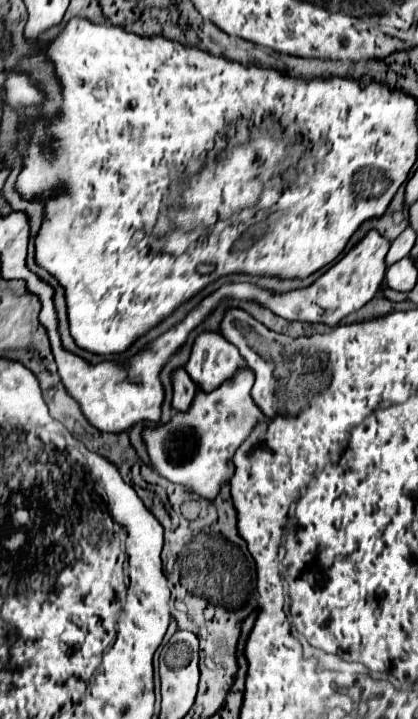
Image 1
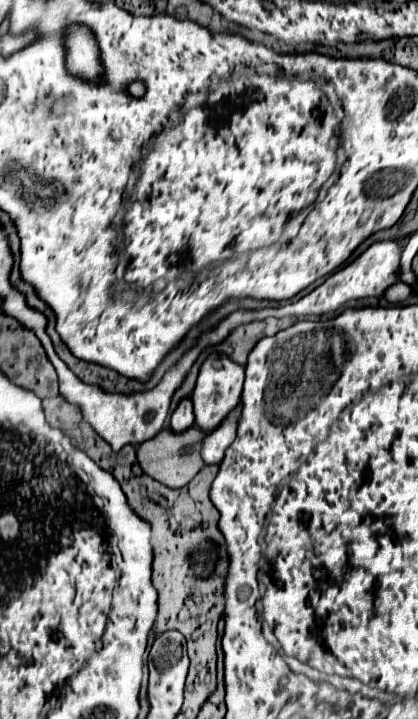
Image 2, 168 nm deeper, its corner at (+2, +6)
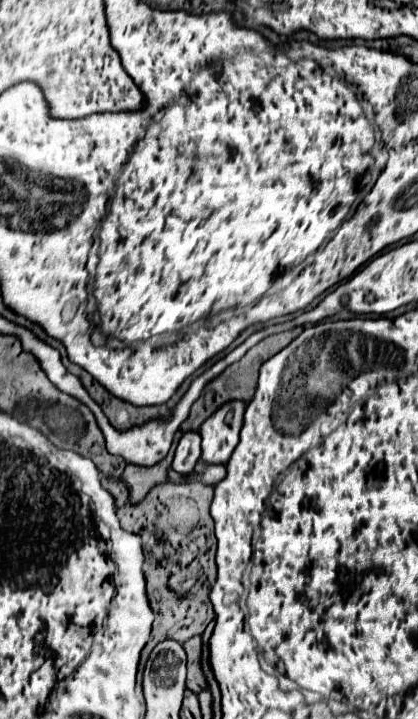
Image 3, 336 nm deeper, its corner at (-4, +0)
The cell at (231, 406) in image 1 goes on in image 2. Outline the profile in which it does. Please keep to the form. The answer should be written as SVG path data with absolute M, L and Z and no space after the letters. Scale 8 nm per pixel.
M237 407L231 413L231 419L227 419L227 423L223 427L219 427L219 431L213 431L211 435L203 437L203 445L201 445L201 457L207 465L219 465L223 461L225 449L233 443L235 439L235 431L237 431L237 419L239 419L239 411L241 407Z

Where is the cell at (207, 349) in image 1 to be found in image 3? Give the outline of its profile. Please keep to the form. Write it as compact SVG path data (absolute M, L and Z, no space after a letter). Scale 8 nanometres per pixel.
M233 401L221 405L211 417L207 417L199 429L203 439L203 455L205 463L227 463L233 449L239 443L239 431L243 425L245 401Z

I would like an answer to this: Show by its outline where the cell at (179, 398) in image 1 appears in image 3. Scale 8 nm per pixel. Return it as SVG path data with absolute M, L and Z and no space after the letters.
M187 431L183 433L183 437L179 439L177 451L175 451L175 459L173 459L173 469L177 473L191 473L197 459L201 457L201 437L197 431Z

